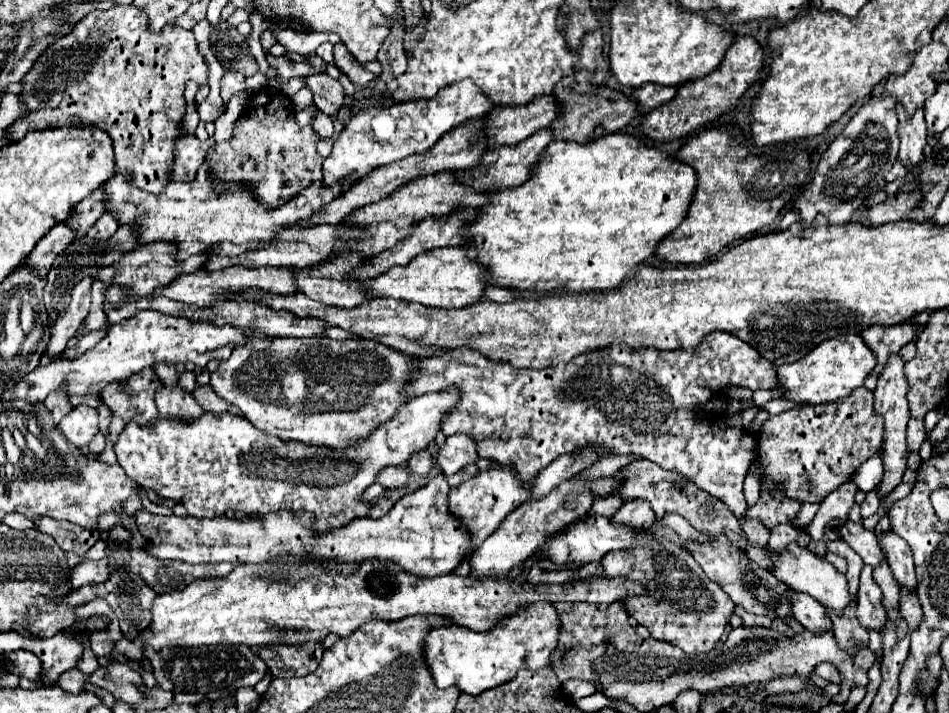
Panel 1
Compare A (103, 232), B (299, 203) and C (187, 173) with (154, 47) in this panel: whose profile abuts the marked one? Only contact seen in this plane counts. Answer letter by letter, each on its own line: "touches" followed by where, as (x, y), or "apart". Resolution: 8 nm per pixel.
A: apart
B: touches (138, 187)
C: touches (174, 156)

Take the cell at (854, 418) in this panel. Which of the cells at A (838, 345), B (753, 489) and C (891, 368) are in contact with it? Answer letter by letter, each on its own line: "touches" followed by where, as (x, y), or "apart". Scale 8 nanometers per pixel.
A: touches (830, 402)
B: touches (759, 475)
C: touches (882, 418)

